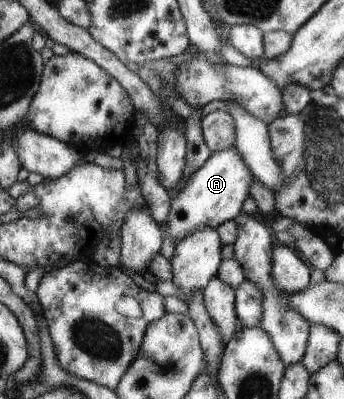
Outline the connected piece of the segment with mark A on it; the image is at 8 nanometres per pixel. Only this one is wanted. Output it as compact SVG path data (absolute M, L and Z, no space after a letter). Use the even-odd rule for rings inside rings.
M234 145L212 152L208 160L188 176L180 192L170 198L168 214L164 218L164 232L177 243L192 232L204 228L216 229L228 219L233 219L241 212L242 202L250 194L248 188L252 178Z

